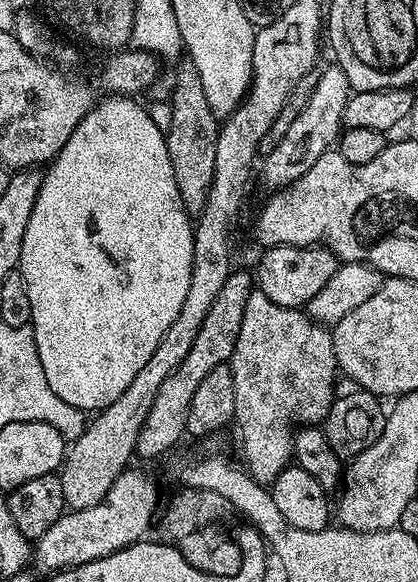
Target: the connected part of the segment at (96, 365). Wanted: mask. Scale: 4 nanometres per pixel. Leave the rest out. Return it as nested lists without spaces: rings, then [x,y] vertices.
[[[106,96],[95,101],[94,107],[76,124],[72,136],[68,136],[68,144],[54,157],[54,161],[45,167],[42,183],[36,196],[36,204],[32,204],[32,216],[28,216],[28,228],[24,228],[24,244],[20,250],[18,270],[24,276],[24,284],[28,288],[28,300],[32,303],[30,326],[34,329],[34,338],[38,341],[36,352],[40,356],[40,364],[48,376],[48,385],[52,392],[64,400],[64,404],[72,404],[87,412],[103,410],[112,404],[132,384],[132,379],[140,373],[140,368],[148,364],[152,352],[156,352],[156,344],[168,332],[172,320],[180,316],[180,308],[184,304],[184,296],[188,296],[188,284],[192,280],[192,252],[194,251],[194,227],[191,215],[186,213],[184,204],[177,198],[176,176],[172,172],[172,160],[168,156],[168,144],[163,127],[130,96]]]

